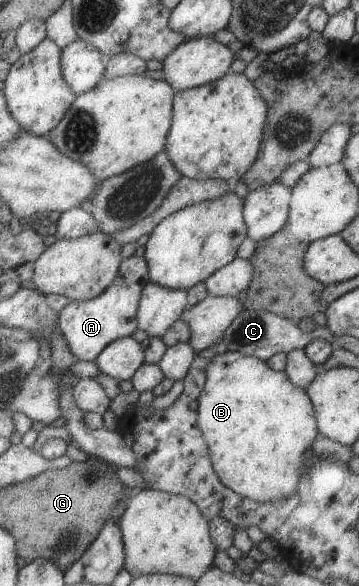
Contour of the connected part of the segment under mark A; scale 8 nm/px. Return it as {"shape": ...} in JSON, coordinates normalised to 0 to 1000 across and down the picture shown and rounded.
{"shape":[[[368,435],[340,442],[334,464],[304,491],[248,514],[201,514],[170,531],[164,555],[209,608],[262,618],[281,597],[340,575],[362,575],[382,560],[382,519],[393,495],[415,481],[412,449],[401,440]]]}

